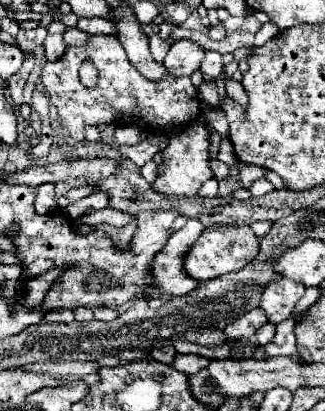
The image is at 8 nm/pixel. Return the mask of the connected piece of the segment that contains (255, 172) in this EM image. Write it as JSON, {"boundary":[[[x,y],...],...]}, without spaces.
{"boundary":[[[239,163],[241,185],[243,185],[245,189],[249,189],[253,181],[257,181],[257,179],[265,177],[265,173],[267,173],[267,171],[265,171],[265,169],[261,169],[261,167],[249,167],[249,165],[243,165],[243,163]]]}

